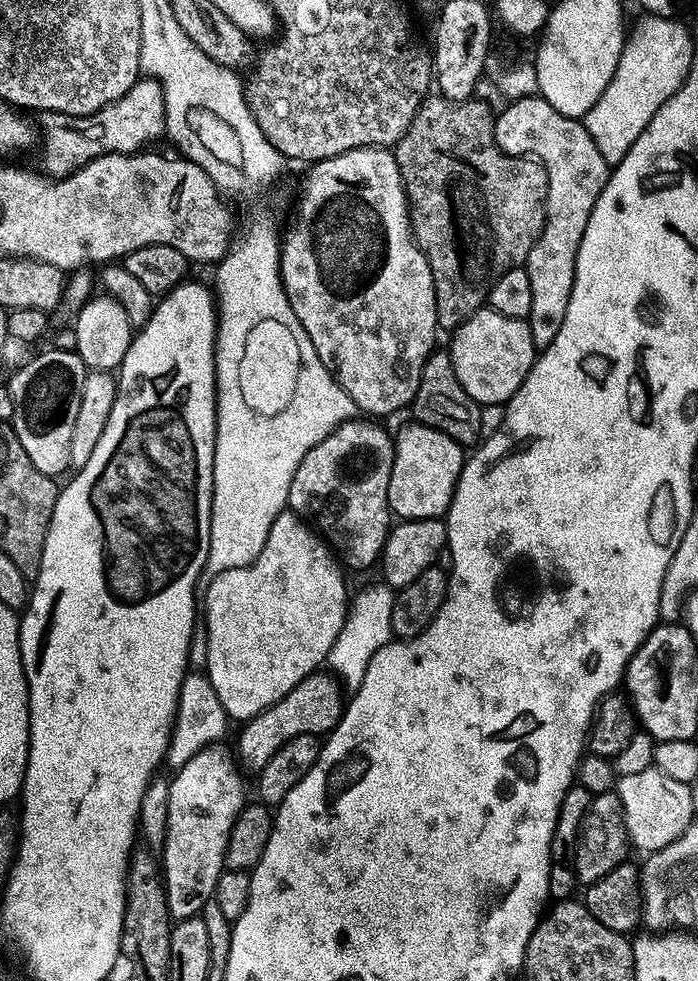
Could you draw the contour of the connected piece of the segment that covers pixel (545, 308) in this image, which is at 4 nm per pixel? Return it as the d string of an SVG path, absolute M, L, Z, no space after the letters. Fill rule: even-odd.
M523 96L504 105L505 108L498 112L494 120L496 144L508 156L531 154L551 178L544 230L530 250L526 265L530 278L528 328L536 349L543 350L554 342L554 338L558 338L558 330L562 330L562 318L566 318L566 306L574 286L576 255L584 227L604 181L608 179L610 165L604 161L602 154L598 154L598 146L594 146L583 123L571 116L558 114L558 110L545 102L543 96Z

